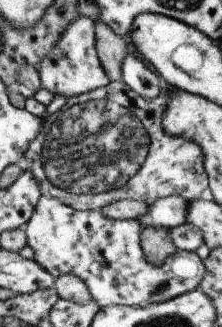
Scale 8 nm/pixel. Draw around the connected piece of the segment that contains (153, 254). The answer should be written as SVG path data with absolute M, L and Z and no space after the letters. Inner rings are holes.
M160 227L142 228L139 232L139 245L144 258L154 266L160 266L176 250L170 240L169 230Z

